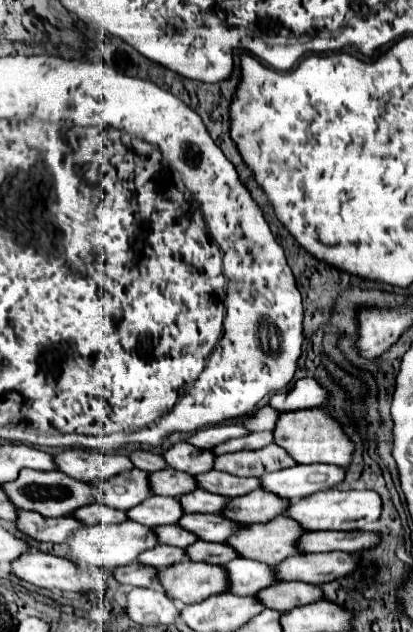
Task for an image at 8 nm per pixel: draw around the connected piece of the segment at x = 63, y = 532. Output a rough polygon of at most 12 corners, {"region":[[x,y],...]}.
{"region":[[18,511],[16,525],[36,541],[62,543],[82,521]]}

